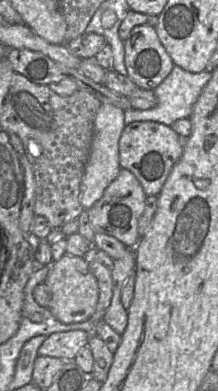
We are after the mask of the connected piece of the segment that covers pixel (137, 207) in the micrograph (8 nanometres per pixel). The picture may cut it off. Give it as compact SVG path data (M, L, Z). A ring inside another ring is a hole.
M121 168L117 177L107 186L103 196L88 211L88 217L95 233L115 237L127 248L137 246L140 236L138 222L145 209L146 194L132 172Z

